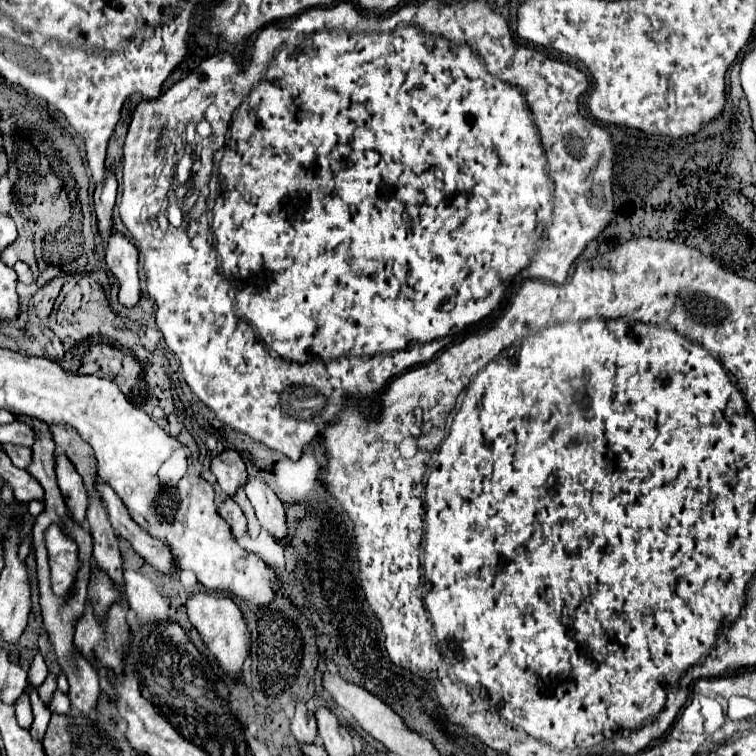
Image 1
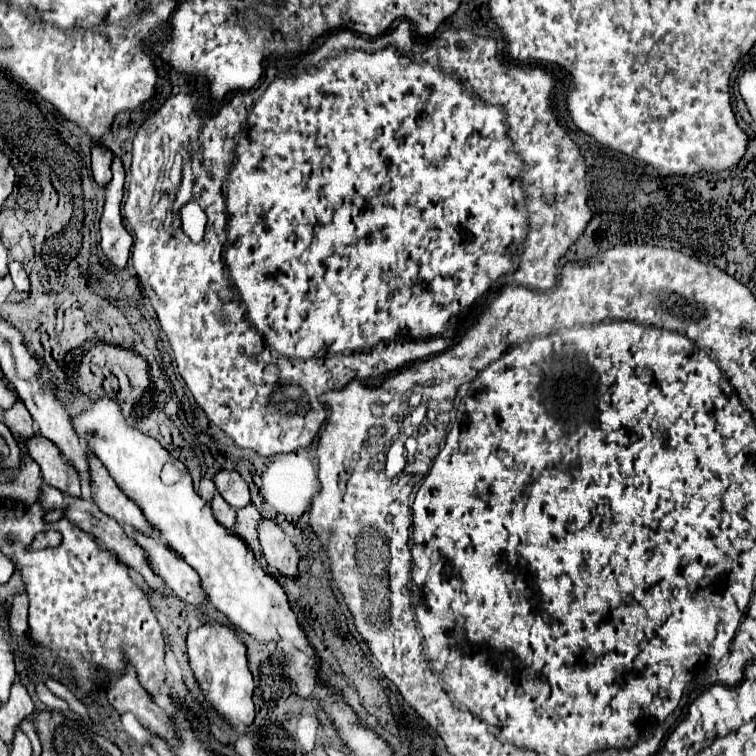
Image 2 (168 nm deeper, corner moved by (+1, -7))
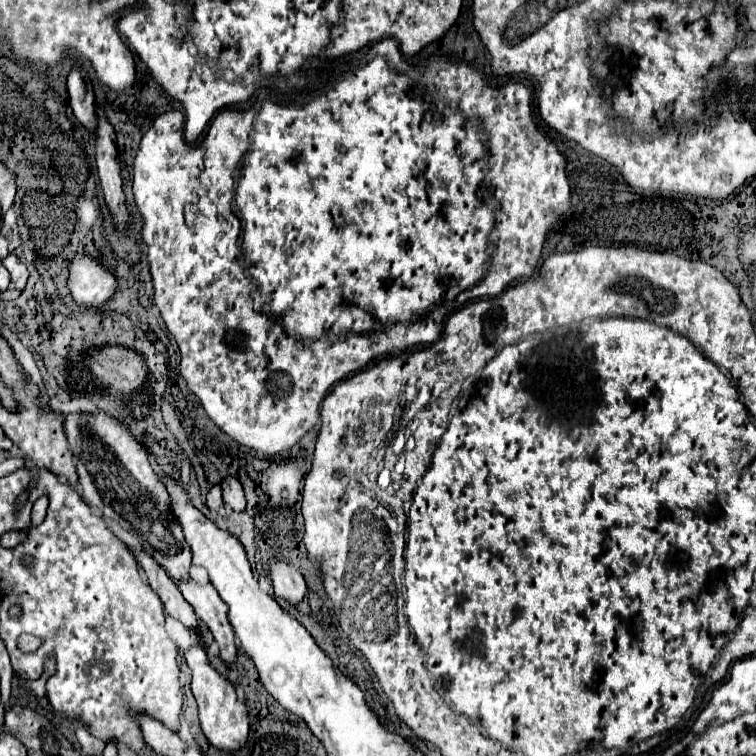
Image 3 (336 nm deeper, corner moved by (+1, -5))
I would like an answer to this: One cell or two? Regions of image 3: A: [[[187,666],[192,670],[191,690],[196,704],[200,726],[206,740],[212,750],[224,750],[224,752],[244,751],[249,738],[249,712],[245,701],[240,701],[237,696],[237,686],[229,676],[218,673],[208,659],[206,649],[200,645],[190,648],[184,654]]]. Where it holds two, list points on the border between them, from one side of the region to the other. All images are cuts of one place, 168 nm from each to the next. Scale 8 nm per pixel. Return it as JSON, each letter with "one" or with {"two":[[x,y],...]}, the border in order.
{"A":"one"}

